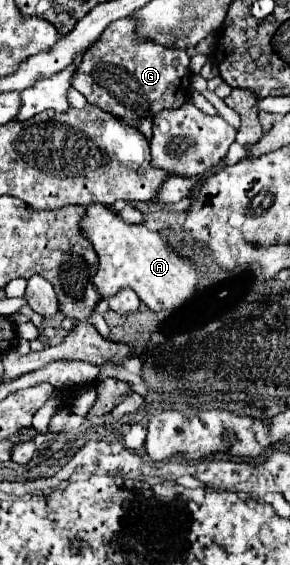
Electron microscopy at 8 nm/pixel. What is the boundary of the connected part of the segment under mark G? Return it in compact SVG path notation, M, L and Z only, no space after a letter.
M122 18L110 24L102 36L98 38L96 46L90 48L78 66L78 72L74 74L72 86L86 96L86 100L100 110L118 116L132 128L138 128L146 140L152 138L152 120L154 114L166 110L166 108L180 108L184 102L190 100L190 90L192 90L192 72L188 68L190 56L180 50L180 48L164 48L154 42L138 42L136 40L136 20L132 18Z

